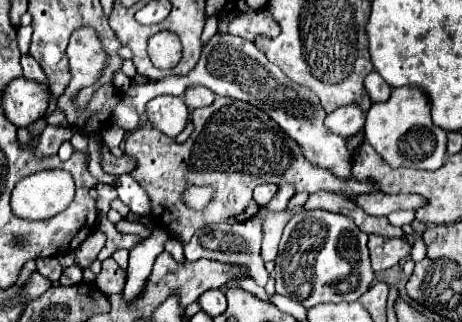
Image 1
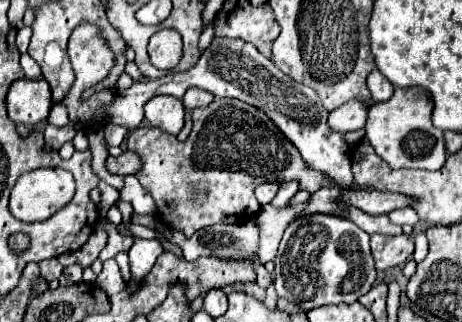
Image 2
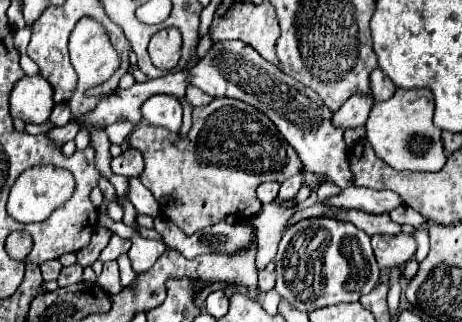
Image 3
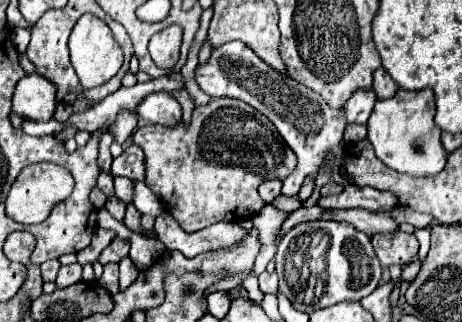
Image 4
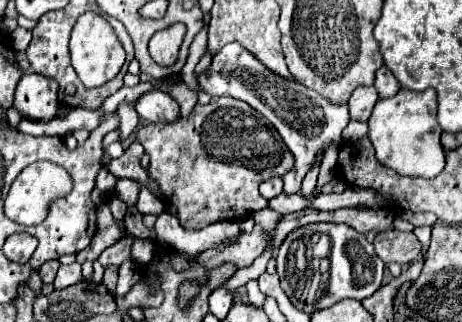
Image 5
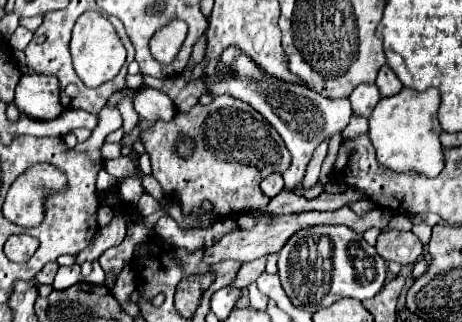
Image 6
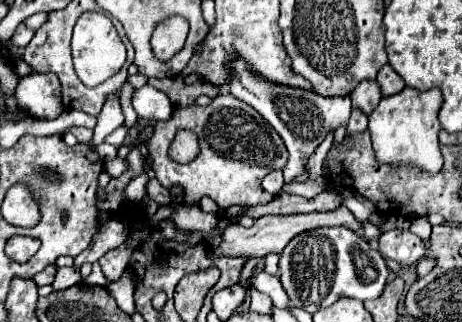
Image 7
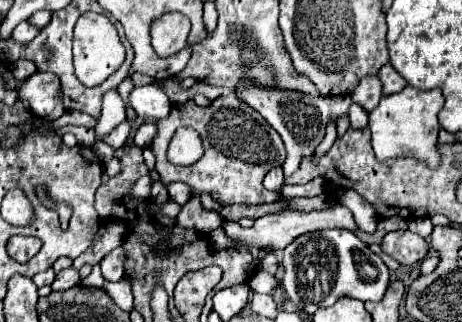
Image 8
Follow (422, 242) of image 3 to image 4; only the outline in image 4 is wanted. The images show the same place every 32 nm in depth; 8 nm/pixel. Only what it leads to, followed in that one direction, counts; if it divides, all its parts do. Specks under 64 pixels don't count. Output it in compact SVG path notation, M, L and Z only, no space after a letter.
M420 228L420 230L414 230L414 236L418 238L420 242L420 252L418 252L418 258L424 260L424 256L428 254L428 248L430 248L430 228Z

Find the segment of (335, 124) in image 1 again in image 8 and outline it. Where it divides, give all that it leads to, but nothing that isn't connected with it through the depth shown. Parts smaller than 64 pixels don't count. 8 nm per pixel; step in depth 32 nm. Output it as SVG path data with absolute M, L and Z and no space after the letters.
M374 74L374 76L364 76L350 96L352 96L352 102L360 104L360 106L366 108L368 112L370 112L372 108L376 108L378 102L380 102L380 98L382 98L382 82L380 82L378 74Z

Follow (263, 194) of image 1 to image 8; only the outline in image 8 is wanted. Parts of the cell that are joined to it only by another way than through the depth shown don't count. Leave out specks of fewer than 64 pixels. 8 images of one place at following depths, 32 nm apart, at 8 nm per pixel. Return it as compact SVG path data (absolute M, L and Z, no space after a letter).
M274 166L266 178L264 178L264 188L266 190L280 190L284 182L284 174L282 174L282 166Z

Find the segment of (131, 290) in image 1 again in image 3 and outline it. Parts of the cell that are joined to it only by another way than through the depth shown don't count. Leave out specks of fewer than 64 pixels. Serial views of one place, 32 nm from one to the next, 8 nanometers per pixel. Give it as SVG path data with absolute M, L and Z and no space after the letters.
M114 222L114 230L118 236L122 238L130 238L132 240L132 248L128 252L130 260L132 260L132 268L140 274L140 272L148 272L148 268L152 268L152 264L162 256L164 242L162 240L150 240L150 238L142 238L136 230L124 226L122 222Z

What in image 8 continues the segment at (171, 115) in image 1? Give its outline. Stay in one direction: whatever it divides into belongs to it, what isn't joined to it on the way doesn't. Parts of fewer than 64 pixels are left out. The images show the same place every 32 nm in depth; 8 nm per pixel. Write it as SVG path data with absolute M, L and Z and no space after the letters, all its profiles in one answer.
M136 86L130 92L128 102L136 116L144 122L158 122L160 118L168 116L168 110L172 108L168 96L158 86Z

